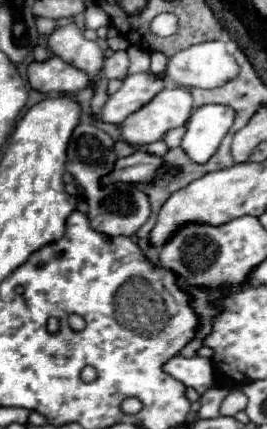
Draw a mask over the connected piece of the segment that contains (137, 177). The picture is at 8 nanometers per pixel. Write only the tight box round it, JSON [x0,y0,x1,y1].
[101,150,165,186]

